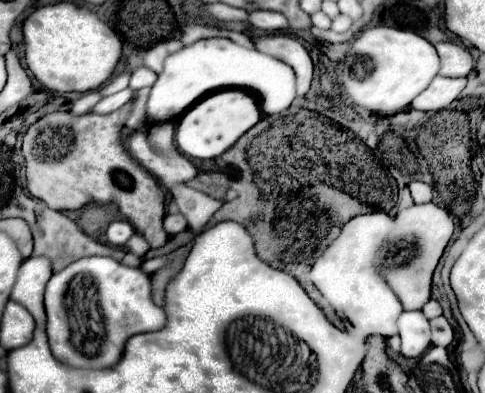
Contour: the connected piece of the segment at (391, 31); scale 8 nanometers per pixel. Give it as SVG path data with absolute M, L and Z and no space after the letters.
M364 27L350 45L344 61L342 87L348 99L378 115L396 115L406 111L416 95L420 95L438 75L440 59L432 43L410 29L396 27Z

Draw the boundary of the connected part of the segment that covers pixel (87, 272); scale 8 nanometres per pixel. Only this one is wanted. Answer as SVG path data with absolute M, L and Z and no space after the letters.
M82 257L70 263L60 273L54 273L46 287L44 307L48 315L46 333L54 357L70 367L84 367L84 369L104 369L116 365L124 353L126 341L132 335L144 331L160 331L166 323L164 309L158 307L152 299L150 275L146 275L140 269L126 267L112 257Z

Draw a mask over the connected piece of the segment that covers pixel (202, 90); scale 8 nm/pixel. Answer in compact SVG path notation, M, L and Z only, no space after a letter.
M212 37L212 39L200 39L188 47L182 47L180 51L172 53L164 61L164 71L158 75L158 81L154 83L148 99L148 117L154 123L168 121L190 105L194 105L200 97L204 97L210 91L216 89L248 89L262 97L264 103L268 103L266 113L274 115L270 111L270 99L276 99L276 115L286 111L290 103L296 97L296 75L292 67L282 63L280 59L274 59L270 55L264 55L256 49L246 49L242 45L236 45L230 39Z

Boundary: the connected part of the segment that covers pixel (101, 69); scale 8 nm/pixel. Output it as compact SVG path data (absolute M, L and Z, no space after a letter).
M60 1L54 5L38 7L28 19L24 21L24 57L26 65L32 71L32 75L48 89L48 91L94 91L100 89L114 73L114 67L122 55L122 41L118 35L96 17L86 7L78 7L72 1Z

